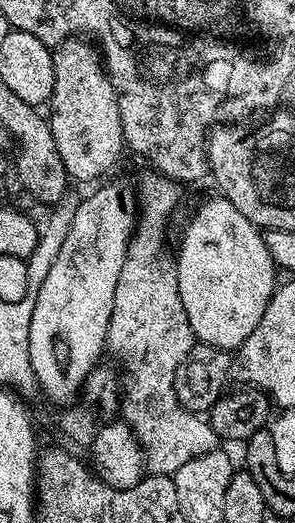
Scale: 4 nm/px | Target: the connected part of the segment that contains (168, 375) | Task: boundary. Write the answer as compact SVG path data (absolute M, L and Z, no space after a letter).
M151 172L140 182L138 189L138 221L128 244L126 260L118 276L118 288L114 288L114 308L108 321L107 353L113 354L124 365L122 397L119 399L122 421L136 434L136 439L144 447L146 466L152 474L174 476L182 464L190 464L200 456L206 456L217 449L218 437L209 419L185 408L176 395L176 373L186 356L192 350L194 339L186 308L182 306L182 296L178 290L178 276L173 255L164 251L164 233L168 221L180 202L181 183L159 172Z

